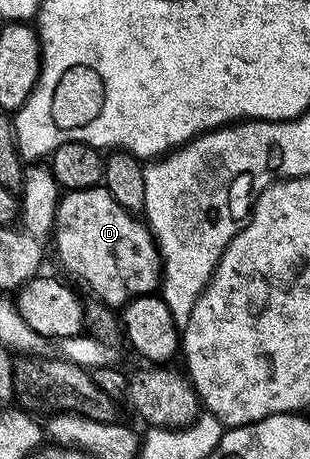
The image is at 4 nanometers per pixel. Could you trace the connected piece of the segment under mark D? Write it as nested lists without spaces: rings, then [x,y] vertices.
[[[106,187],[72,189],[64,192],[59,199],[55,212],[53,245],[59,261],[75,277],[80,277],[104,305],[122,307],[133,297],[144,297],[146,293],[155,293],[161,285],[163,263],[159,259],[159,247],[155,243],[155,234],[136,214],[128,213],[109,195]]]

